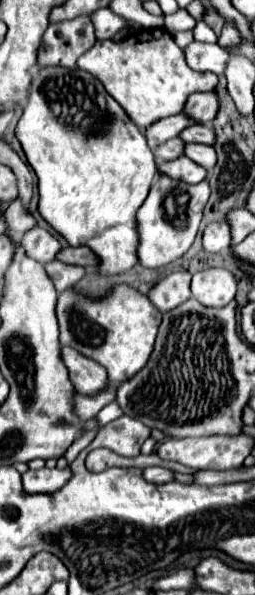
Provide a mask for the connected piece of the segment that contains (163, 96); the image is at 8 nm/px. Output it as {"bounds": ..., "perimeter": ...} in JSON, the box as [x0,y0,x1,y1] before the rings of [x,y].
{"bounds":[77,29,217,132],"perimeter":[[[149,29],[149,31],[139,31],[133,35],[127,35],[123,41],[97,41],[79,61],[77,65],[95,75],[103,87],[107,89],[107,93],[125,109],[125,113],[133,119],[133,123],[144,132],[151,123],[161,118],[176,115],[183,111],[183,105],[187,101],[187,97],[195,91],[211,91],[217,87],[217,75],[211,73],[199,73],[193,71],[187,61],[183,51],[179,49],[179,45],[173,41],[173,37],[165,31],[165,29]]]}

